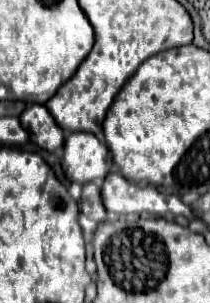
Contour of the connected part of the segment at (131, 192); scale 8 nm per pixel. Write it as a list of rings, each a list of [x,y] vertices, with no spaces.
[[[109,172],[103,188],[101,198],[107,212],[115,214],[141,214],[151,212],[157,216],[167,214],[165,194],[157,192],[153,186],[137,186],[125,180],[119,172]]]

